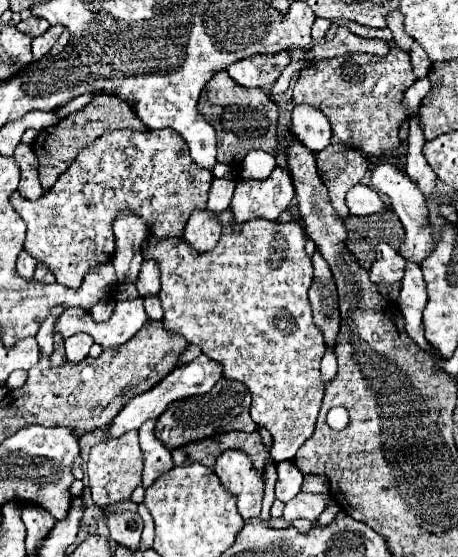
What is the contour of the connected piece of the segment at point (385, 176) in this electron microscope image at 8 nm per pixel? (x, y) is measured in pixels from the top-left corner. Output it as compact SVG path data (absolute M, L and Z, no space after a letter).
M380 163L372 169L372 185L376 191L380 193L386 193L392 201L392 211L398 215L398 219L402 221L404 229L406 229L406 237L404 237L404 243L400 247L400 255L410 259L410 261L416 261L416 263L422 263L424 257L432 251L434 247L434 237L430 233L430 227L428 227L428 211L426 211L426 199L424 195L420 193L420 189L416 187L416 183L412 183L406 175L402 175L392 163Z

